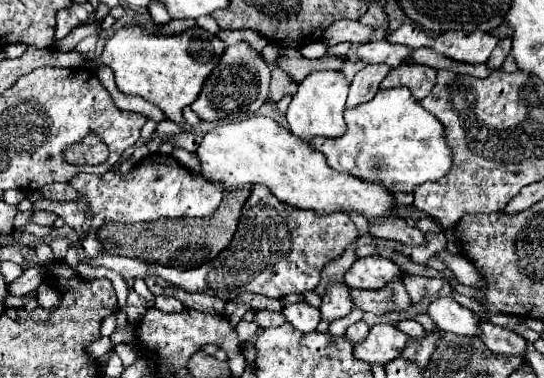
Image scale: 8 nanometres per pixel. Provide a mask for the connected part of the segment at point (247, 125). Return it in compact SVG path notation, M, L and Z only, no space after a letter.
M253 116L241 122L217 124L207 132L197 148L201 174L211 184L219 184L223 192L241 186L263 184L279 200L303 210L325 212L363 212L367 220L393 216L393 194L375 182L363 182L355 176L337 172L327 166L323 154L307 142L279 126L267 116Z

